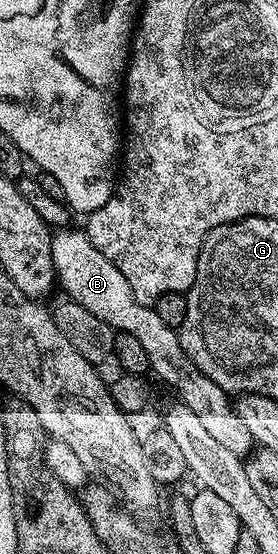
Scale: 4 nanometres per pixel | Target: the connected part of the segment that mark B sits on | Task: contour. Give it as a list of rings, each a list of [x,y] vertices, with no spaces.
[[[68,226],[56,231],[51,238],[51,249],[53,250],[53,266],[55,267],[55,278],[60,289],[64,288],[66,299],[72,300],[74,304],[85,306],[89,314],[97,314],[101,322],[105,322],[116,333],[128,332],[145,346],[145,354],[149,357],[149,369],[159,380],[164,380],[169,387],[175,388],[178,399],[189,410],[193,410],[203,429],[216,440],[219,445],[226,446],[231,453],[240,458],[246,457],[252,451],[253,441],[245,422],[237,418],[235,409],[228,397],[185,354],[185,350],[179,341],[179,333],[176,329],[165,326],[160,316],[150,304],[137,302],[137,298],[131,293],[129,282],[125,282],[125,274],[93,246],[91,239],[87,237],[86,231]]]

